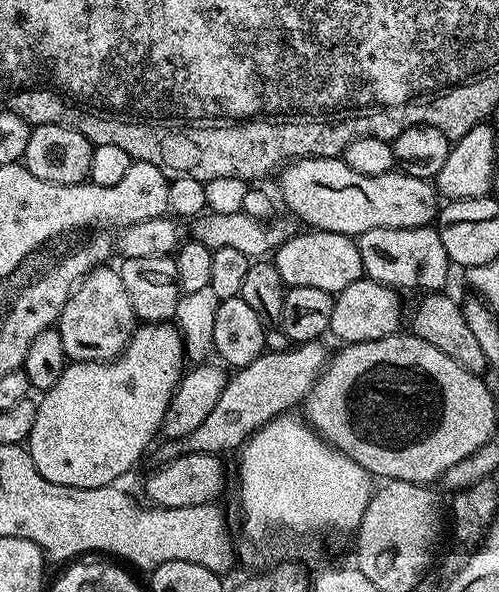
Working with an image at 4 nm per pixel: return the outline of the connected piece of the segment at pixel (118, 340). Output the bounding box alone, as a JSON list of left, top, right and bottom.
[56,265,136,363]

